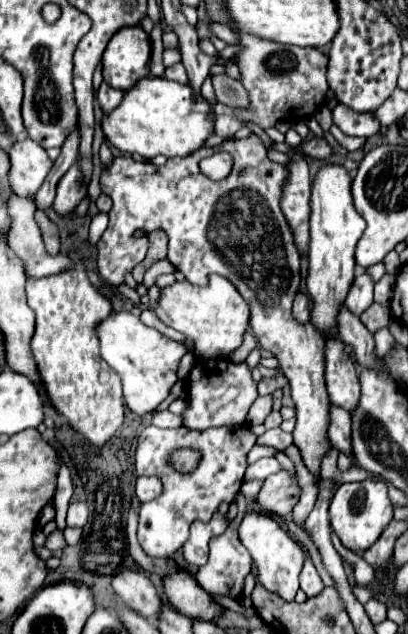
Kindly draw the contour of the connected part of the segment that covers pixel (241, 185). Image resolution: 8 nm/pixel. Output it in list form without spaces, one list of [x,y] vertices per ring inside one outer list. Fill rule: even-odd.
[[[257,135],[225,141],[215,147],[203,147],[197,151],[197,155],[189,155],[185,159],[167,159],[165,165],[157,167],[153,163],[139,163],[131,157],[117,157],[109,169],[101,175],[101,189],[103,193],[111,195],[113,207],[109,211],[109,227],[97,241],[99,249],[99,275],[109,285],[125,285],[125,275],[135,269],[145,259],[148,251],[148,235],[151,231],[163,229],[169,237],[169,255],[167,259],[171,265],[185,273],[187,281],[195,285],[207,285],[209,275],[217,273],[227,277],[243,295],[243,299],[251,307],[251,329],[259,339],[261,349],[273,351],[273,355],[279,359],[279,367],[283,369],[285,377],[289,379],[293,401],[297,407],[297,425],[293,431],[295,445],[301,451],[301,457],[309,471],[313,471],[315,477],[319,477],[319,461],[329,451],[329,395],[325,389],[325,339],[321,337],[321,331],[309,321],[299,323],[291,315],[293,297],[299,289],[299,269],[301,269],[301,257],[293,243],[293,233],[289,231],[289,225],[285,223],[285,217],[279,207],[281,187],[287,177],[287,169],[279,163],[269,161],[267,149],[263,147],[261,139]],[[213,151],[227,151],[233,155],[235,165],[227,179],[215,183],[203,173],[193,173],[193,169],[199,169],[199,161],[203,157],[209,157]],[[143,229],[145,235],[139,239],[135,237],[135,231]]]

